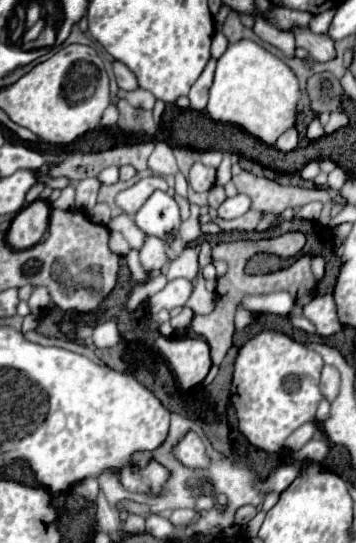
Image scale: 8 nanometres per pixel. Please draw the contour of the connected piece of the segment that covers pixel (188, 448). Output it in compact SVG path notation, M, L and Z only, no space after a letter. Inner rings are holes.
M189 432L181 444L175 448L175 456L191 468L203 468L209 464L209 458L205 454L205 446L201 442L201 438L195 432Z

